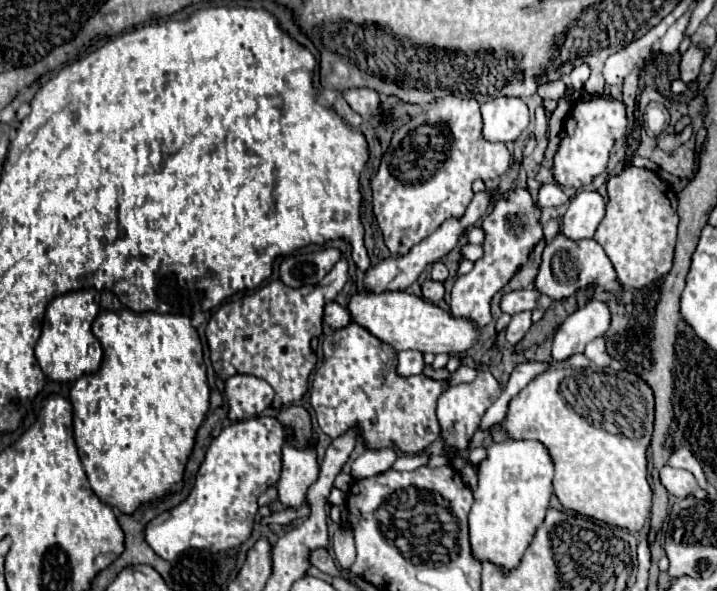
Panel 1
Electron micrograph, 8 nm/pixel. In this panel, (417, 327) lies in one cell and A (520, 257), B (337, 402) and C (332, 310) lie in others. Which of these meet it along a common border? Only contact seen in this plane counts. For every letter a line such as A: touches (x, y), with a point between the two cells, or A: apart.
A: touches (466, 319)
B: touches (375, 336)
C: touches (347, 311)

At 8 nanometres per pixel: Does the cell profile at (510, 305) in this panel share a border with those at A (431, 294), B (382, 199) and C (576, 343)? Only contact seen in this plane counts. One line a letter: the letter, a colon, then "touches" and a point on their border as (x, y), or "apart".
A: apart
B: apart
C: apart

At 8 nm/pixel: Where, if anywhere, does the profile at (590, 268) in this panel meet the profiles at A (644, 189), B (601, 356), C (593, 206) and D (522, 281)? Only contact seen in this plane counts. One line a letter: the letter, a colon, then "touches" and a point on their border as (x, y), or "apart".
A: touches (607, 257)
B: apart
C: touches (574, 239)
D: touches (539, 262)

